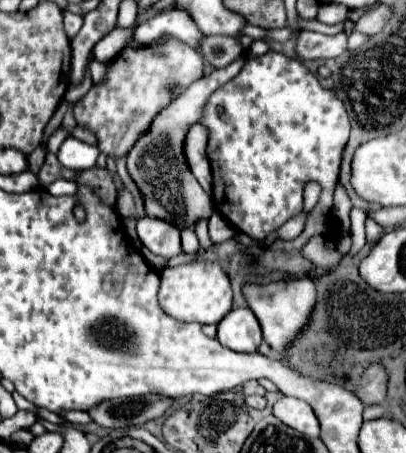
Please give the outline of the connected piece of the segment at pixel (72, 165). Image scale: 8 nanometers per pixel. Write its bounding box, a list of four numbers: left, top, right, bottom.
[57,137,99,171]

